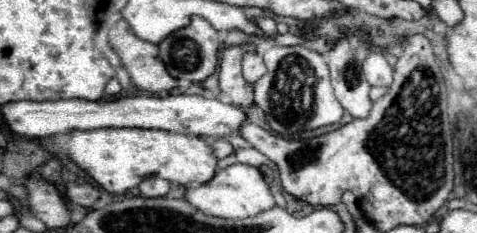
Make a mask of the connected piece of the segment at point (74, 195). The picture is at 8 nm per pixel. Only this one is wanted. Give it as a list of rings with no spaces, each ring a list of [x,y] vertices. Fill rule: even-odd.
[[[68,183],[66,197],[70,199],[70,203],[82,205],[82,207],[92,207],[100,199],[100,191],[94,185],[90,185],[90,183],[84,183],[84,185]]]

